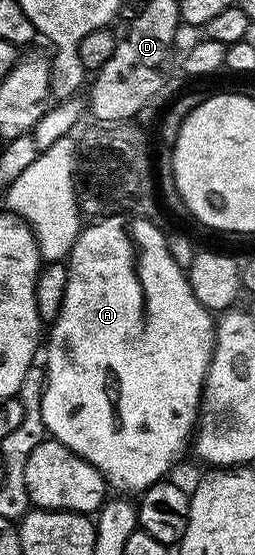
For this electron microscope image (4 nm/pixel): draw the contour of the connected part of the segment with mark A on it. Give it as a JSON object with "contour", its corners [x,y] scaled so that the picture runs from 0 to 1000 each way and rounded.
{"contour":[[[435,387],[427,395],[361,398],[318,414],[314,423],[298,429],[298,440],[282,445],[282,456],[267,461],[259,472],[267,477],[267,505],[259,506],[259,535],[251,548],[235,559],[235,573],[200,584],[196,596],[204,605],[188,611],[188,668],[180,661],[180,688],[165,697],[157,715],[157,742],[165,744],[165,759],[173,760],[173,775],[208,791],[224,791],[243,802],[259,802],[290,816],[306,816],[306,823],[322,823],[353,838],[369,838],[369,845],[384,845],[408,854],[408,867],[427,879],[463,883],[471,888],[518,888],[502,885],[533,885],[557,888],[576,877],[600,877],[608,870],[631,868],[647,861],[643,856],[706,825],[722,820],[722,811],[741,811],[745,793],[757,789],[761,778],[776,768],[776,750],[792,739],[792,721],[800,717],[800,694],[816,686],[816,663],[831,659],[831,627],[839,623],[839,568],[835,562],[804,557],[776,542],[776,535],[761,535],[761,528],[737,512],[737,497],[725,483],[690,476],[682,463],[667,463],[667,449],[659,447],[659,432],[647,418],[627,418],[612,411],[616,404],[588,395],[553,395],[545,391],[506,391],[498,387]]]}

